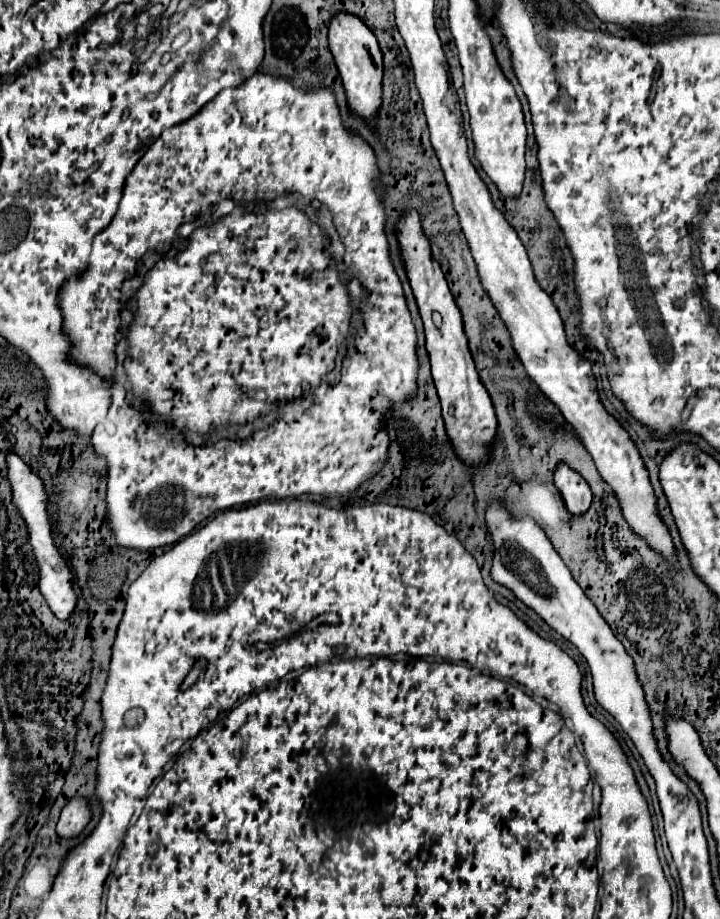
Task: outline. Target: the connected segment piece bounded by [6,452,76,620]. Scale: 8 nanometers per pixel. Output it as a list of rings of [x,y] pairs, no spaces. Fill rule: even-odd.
[[[6,452],[6,466],[8,466],[8,484],[12,488],[12,502],[16,506],[16,512],[20,514],[20,518],[26,524],[28,544],[32,546],[32,552],[36,556],[38,576],[40,576],[38,588],[40,588],[42,596],[46,598],[48,608],[60,620],[66,620],[76,606],[76,594],[72,590],[72,572],[66,566],[66,562],[62,560],[62,556],[56,550],[56,546],[52,542],[52,536],[50,536],[50,522],[48,522],[48,516],[46,516],[46,492],[44,492],[42,480],[14,452]]]

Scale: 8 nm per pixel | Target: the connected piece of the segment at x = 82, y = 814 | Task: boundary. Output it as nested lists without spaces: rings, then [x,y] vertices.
[[[72,798],[62,810],[56,830],[62,838],[70,838],[70,836],[80,834],[82,828],[88,824],[88,820],[90,820],[90,812],[88,812],[86,800],[84,798]]]

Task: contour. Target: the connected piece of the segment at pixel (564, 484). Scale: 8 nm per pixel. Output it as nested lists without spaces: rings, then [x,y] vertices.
[[[558,462],[556,470],[554,470],[554,484],[560,490],[570,514],[578,516],[578,514],[582,514],[582,512],[586,512],[590,508],[590,502],[592,502],[590,486],[568,464]]]

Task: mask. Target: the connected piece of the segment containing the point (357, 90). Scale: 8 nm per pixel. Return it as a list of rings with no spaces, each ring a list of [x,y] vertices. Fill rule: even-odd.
[[[340,12],[340,14],[334,14],[334,18],[330,20],[328,46],[336,60],[342,84],[346,88],[348,106],[356,114],[372,122],[382,104],[382,52],[374,32],[356,14]]]

